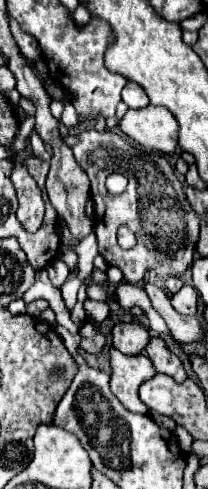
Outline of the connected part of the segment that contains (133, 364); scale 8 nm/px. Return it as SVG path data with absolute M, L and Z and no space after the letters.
M110 348L110 364L112 364L110 388L112 388L114 396L130 412L148 414L148 408L138 398L140 384L150 380L156 374L156 370L154 370L152 362L148 360L148 356L144 356L144 354L126 356L126 354L118 352L116 348Z

